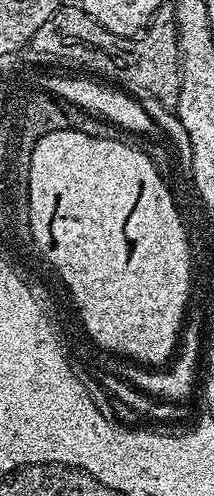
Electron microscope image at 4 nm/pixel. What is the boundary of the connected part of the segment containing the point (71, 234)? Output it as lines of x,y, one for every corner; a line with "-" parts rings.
56,130
50,134
42,133
31,152
29,198
33,202
33,230
39,235
42,249
49,253
49,258
57,261
57,266
63,268
65,279
73,285
73,295
81,302
81,314
89,320
89,330
97,333
97,338
103,348
109,348
112,355
120,355
126,360
142,363
147,367
160,367
173,358
179,346
183,323
186,321
185,306
191,299
185,295
185,244
189,238
179,233
177,218
171,212
169,201
175,196
173,190
165,187
157,166
141,150
128,146
122,140
96,138
74,130

